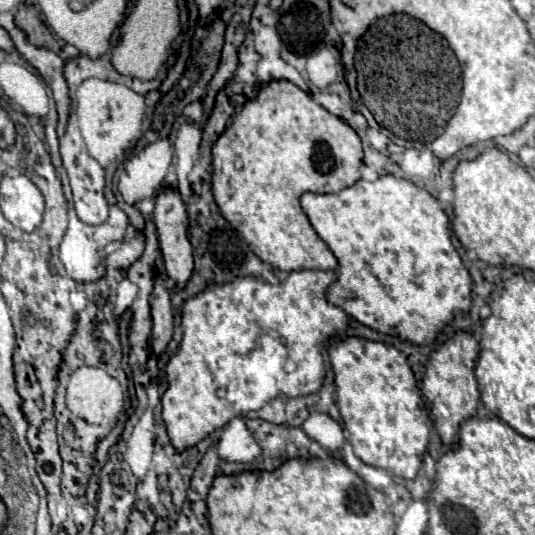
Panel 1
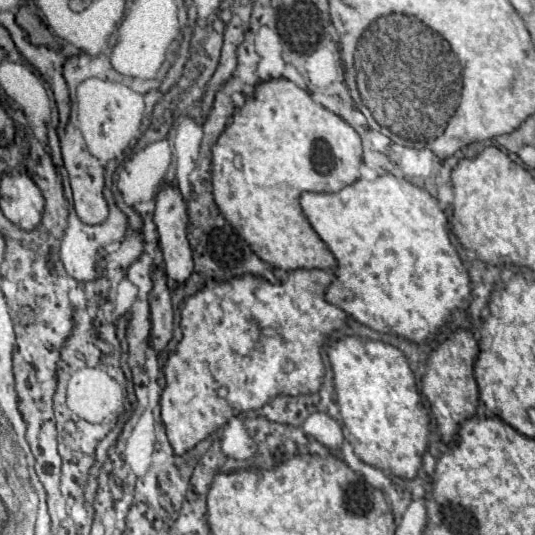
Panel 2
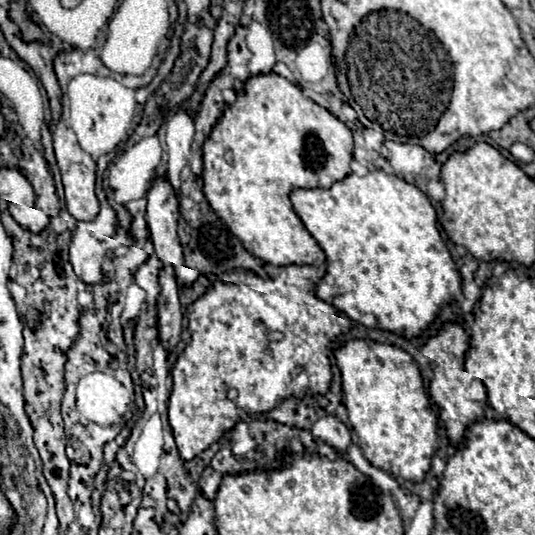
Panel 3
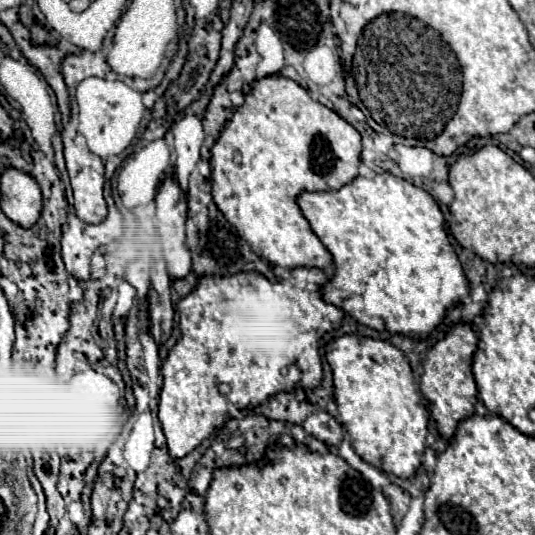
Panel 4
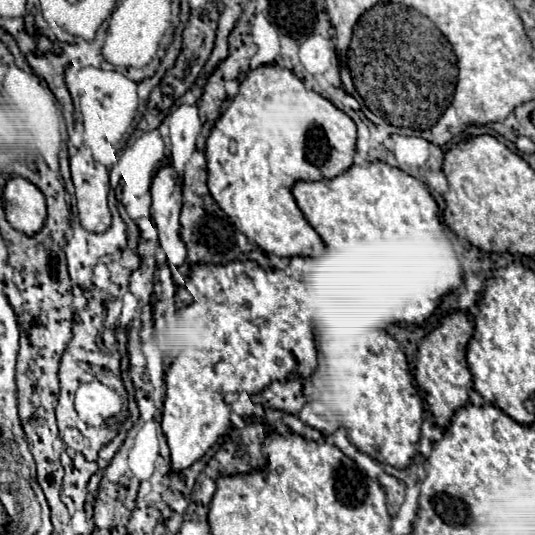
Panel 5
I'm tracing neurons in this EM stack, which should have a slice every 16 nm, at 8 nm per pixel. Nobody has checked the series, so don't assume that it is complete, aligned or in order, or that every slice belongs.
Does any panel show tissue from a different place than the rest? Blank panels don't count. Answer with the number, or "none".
none

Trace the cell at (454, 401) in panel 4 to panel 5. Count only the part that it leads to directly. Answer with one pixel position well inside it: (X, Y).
(442, 371)

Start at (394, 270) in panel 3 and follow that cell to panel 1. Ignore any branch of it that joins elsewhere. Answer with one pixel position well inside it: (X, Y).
(399, 273)

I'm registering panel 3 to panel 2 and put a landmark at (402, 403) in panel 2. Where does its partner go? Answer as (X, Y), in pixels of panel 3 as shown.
(411, 407)

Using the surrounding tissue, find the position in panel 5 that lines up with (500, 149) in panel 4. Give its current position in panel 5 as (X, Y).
(496, 139)

